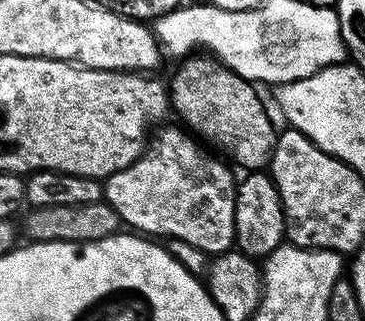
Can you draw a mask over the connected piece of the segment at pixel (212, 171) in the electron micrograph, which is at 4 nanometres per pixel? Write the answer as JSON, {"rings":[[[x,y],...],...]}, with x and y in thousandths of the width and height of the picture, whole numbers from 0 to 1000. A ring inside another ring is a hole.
{"rings":[[[499,393],[455,396],[444,399],[449,408],[427,433],[422,424],[411,436],[389,489],[364,502],[364,514],[310,539],[288,561],[282,620],[301,645],[321,651],[329,685],[345,704],[351,695],[362,723],[389,726],[403,738],[460,732],[490,757],[515,757],[518,766],[559,782],[567,801],[608,794],[614,782],[636,779],[644,754],[647,548],[633,548],[636,523],[608,492],[586,495],[575,483],[581,474],[542,430],[515,417]]]}

